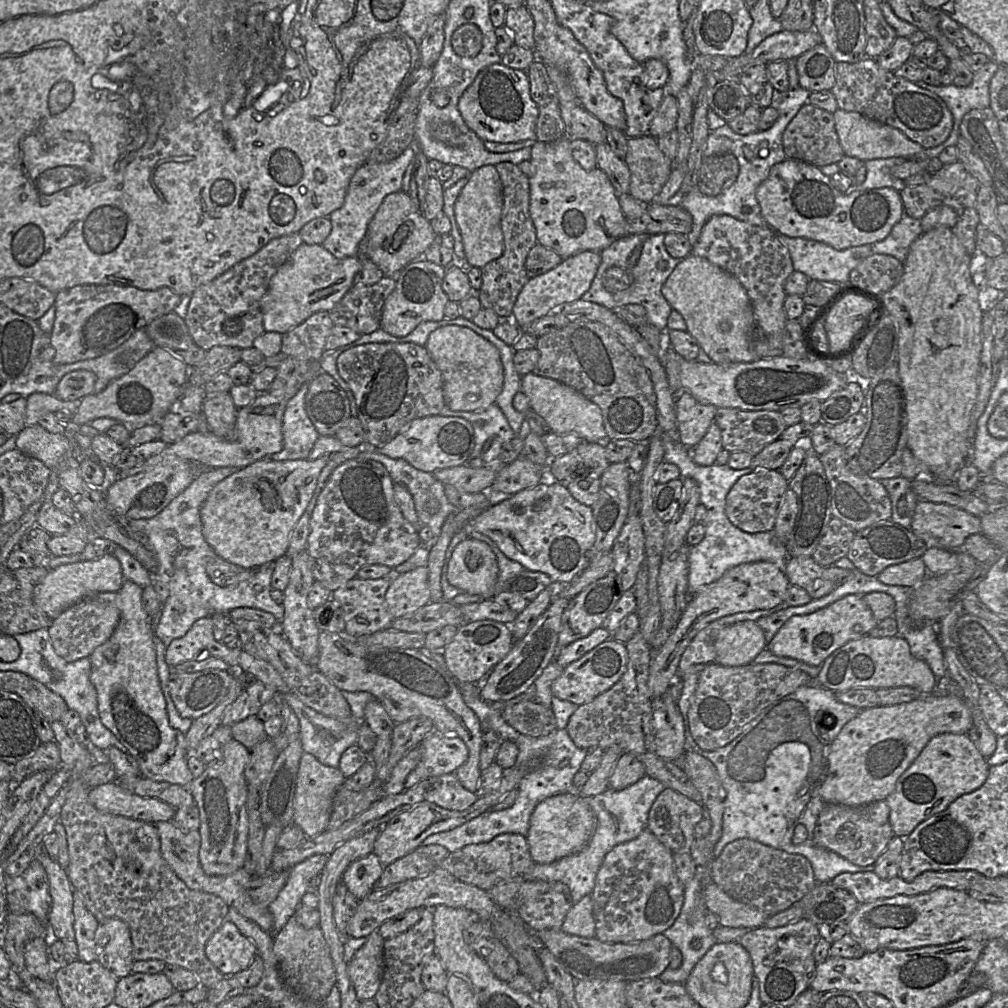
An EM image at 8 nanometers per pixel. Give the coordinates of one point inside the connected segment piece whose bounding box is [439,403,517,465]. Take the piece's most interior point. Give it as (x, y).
(491, 428)

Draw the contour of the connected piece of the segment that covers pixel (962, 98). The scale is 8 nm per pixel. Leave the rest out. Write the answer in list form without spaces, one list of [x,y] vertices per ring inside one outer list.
[[[989,61],[974,72],[973,80],[967,87],[957,87],[954,84],[934,86],[922,80],[916,83],[917,86],[939,96],[953,116],[953,127],[947,140],[934,148],[924,148],[925,157],[937,159],[945,148],[957,144],[960,136],[959,128],[964,115],[973,109],[984,109],[990,106],[989,85],[998,69],[996,62]]]

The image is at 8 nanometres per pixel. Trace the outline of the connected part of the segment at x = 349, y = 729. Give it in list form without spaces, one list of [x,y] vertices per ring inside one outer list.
[[[291,691],[279,693],[279,695],[281,700],[292,708],[299,719],[299,738],[304,752],[312,754],[326,766],[339,768],[342,753],[357,743],[358,726],[361,722],[347,723],[333,717],[325,716],[304,704]]]

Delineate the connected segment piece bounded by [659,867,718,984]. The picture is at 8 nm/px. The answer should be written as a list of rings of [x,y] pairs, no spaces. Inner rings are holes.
[[[696,867],[693,879],[684,886],[684,900],[679,916],[673,925],[663,932],[664,936],[667,937],[672,945],[682,954],[682,963],[679,968],[671,969],[667,967],[667,969],[660,974],[659,979],[664,983],[684,984],[697,962],[713,945],[718,943],[713,935],[713,930],[710,930],[705,925],[705,915],[697,908],[697,898],[702,895],[703,887],[710,881],[713,880],[709,874],[709,868]],[[695,938],[701,939],[702,947],[699,950],[691,948],[691,942]]]

